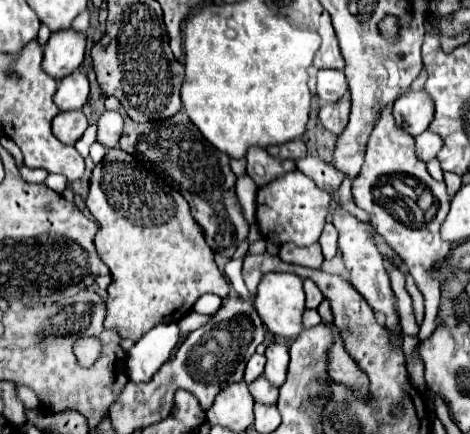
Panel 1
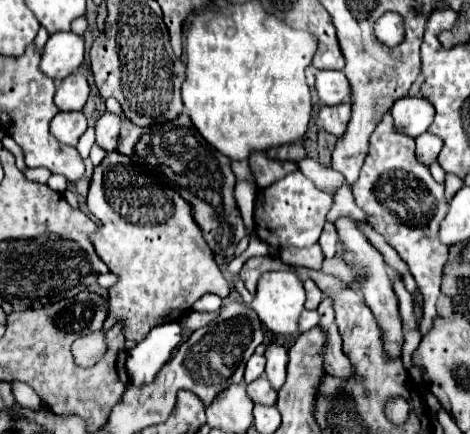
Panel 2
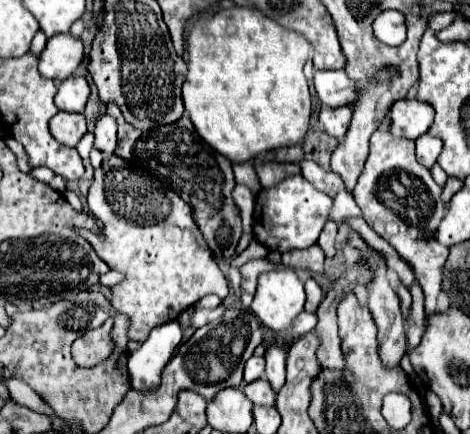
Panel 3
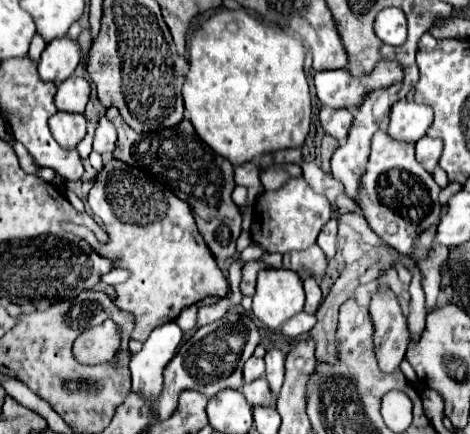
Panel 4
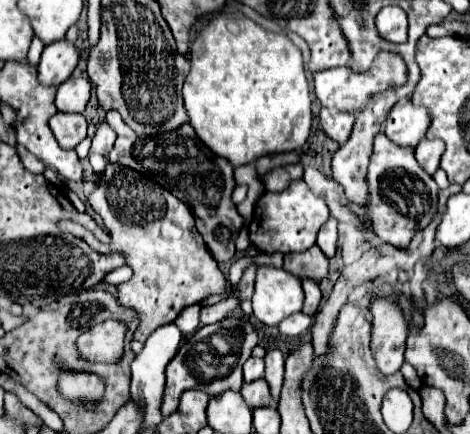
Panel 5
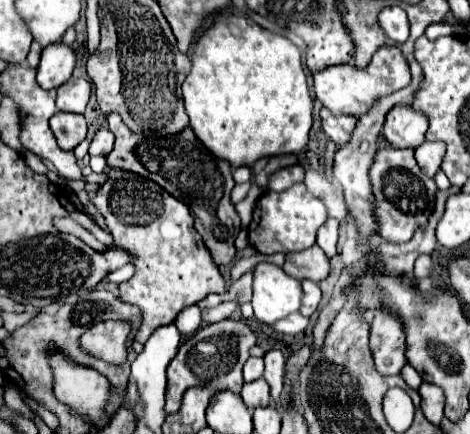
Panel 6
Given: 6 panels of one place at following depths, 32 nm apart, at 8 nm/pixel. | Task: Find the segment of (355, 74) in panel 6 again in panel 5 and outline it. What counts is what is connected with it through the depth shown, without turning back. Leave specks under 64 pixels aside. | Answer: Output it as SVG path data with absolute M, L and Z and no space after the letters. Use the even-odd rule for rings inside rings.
M382 52L380 58L374 60L372 68L364 74L354 74L350 68L332 68L332 70L322 70L314 74L314 92L322 106L336 110L336 112L358 112L364 108L364 104L370 100L372 94L390 90L392 86L400 86L406 82L406 66L400 56L392 52Z

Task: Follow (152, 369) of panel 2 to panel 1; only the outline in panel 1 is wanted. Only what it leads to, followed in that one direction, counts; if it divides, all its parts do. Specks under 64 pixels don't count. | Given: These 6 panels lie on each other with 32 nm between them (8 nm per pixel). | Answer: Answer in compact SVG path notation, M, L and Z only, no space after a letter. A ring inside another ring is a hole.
M174 322L150 328L128 350L128 378L134 382L148 382L154 372L170 358L178 340L180 332Z

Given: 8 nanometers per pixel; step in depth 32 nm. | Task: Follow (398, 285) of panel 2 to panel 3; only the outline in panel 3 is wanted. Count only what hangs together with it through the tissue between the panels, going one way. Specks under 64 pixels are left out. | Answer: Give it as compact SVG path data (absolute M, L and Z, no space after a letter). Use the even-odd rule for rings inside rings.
M400 286L400 288L398 288L398 298L400 298L402 314L404 314L406 322L408 322L408 314L410 314L410 304L412 304L412 296L410 296L410 292L408 292L408 290L404 288L404 286Z

